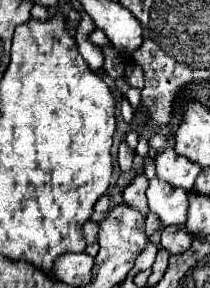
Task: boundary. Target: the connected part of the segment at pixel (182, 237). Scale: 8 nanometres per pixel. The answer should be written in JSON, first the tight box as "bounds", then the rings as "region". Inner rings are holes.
{"bounds":[162,227,192,255],"region":[[[164,227],[162,229],[162,247],[170,255],[186,253],[190,249],[190,245],[192,245],[192,239],[184,227]]]}

